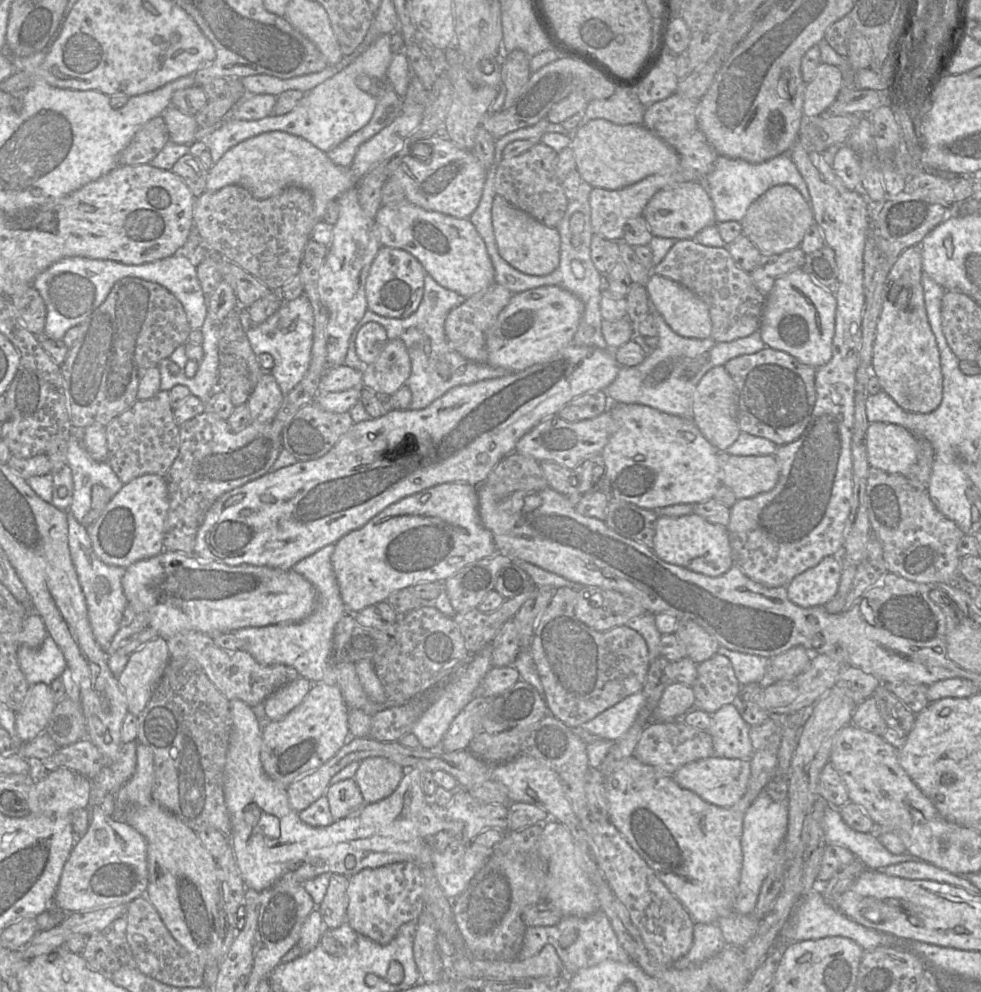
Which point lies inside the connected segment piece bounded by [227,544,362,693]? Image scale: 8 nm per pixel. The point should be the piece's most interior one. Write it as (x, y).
(307, 646)

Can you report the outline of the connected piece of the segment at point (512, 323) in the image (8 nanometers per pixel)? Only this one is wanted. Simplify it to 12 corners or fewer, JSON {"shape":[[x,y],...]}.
{"shape":[[546,285],[514,294],[488,363],[521,372],[572,343],[584,310]]}

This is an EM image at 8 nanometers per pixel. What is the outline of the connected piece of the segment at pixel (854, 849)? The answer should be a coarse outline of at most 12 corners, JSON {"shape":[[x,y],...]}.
{"shape":[[828,805],[826,844],[848,849],[865,868],[883,871],[892,864],[921,861],[889,852],[874,833],[855,831],[839,808]]}

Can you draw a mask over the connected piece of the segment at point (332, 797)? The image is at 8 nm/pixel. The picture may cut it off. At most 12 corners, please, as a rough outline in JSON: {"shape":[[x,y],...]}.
{"shape":[[354,779],[330,785],[328,798],[334,821],[365,804]]}

